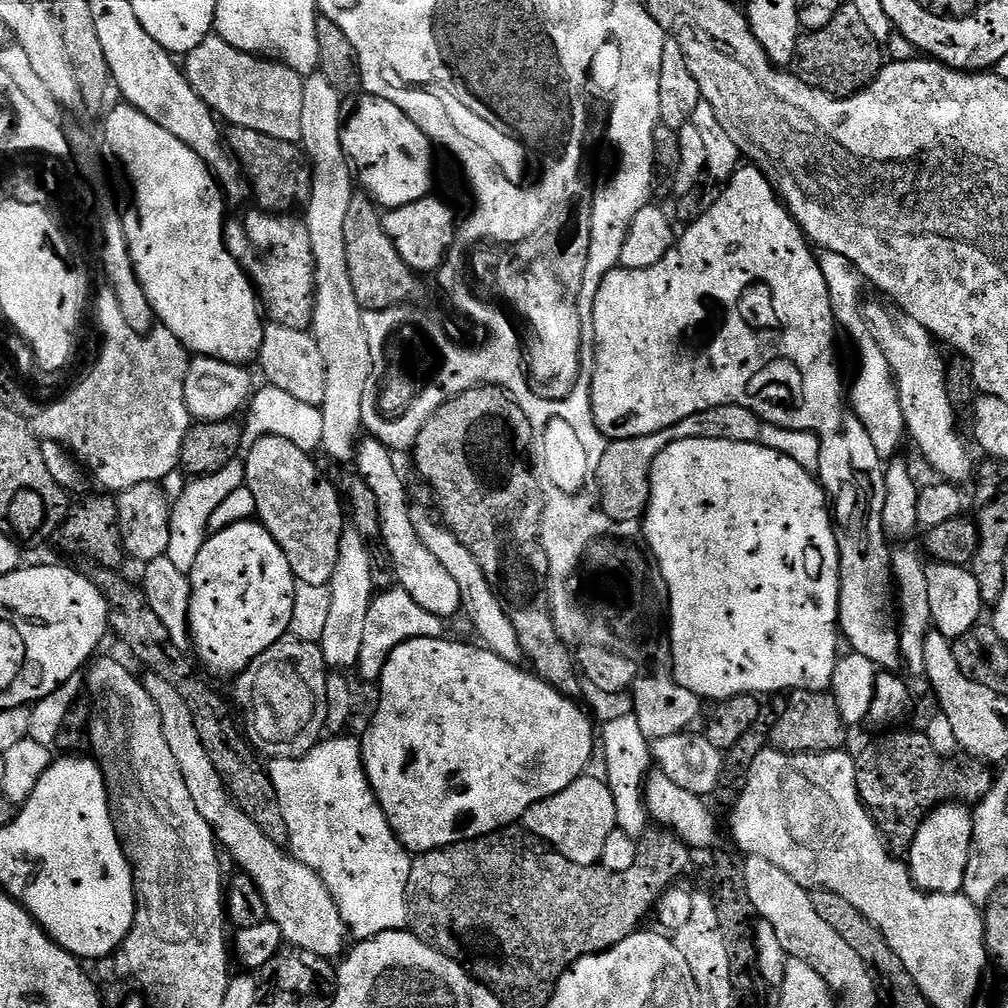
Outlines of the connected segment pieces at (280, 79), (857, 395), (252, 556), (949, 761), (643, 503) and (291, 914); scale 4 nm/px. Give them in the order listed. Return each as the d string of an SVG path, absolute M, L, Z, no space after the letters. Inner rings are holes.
M215 34L187 53L185 60L185 76L191 89L221 121L229 120L233 128L257 130L278 141L300 143L305 79L292 67L271 58L251 56Z
M821 251L818 259L822 278L826 278L826 286L830 290L832 309L836 311L836 322L841 329L844 328L856 339L860 347L860 373L856 376L856 385L850 388L850 408L862 422L864 429L870 434L870 442L874 442L874 450L878 450L880 459L888 462L897 455L900 443L906 440L904 415L898 398L896 382L892 378L892 367L886 362L886 354L878 346L878 342L868 330L868 323L864 320L860 295L866 289L865 281L859 272L853 268L852 263L842 254Z
M255 519L240 521L237 524L222 530L220 533L209 535L208 541L202 546L202 550L198 553L198 562L194 562L190 573L192 582L192 593L190 594L190 618L188 624L192 630L193 647L200 654L199 663L205 669L209 668L218 676L229 676L235 678L241 672L245 672L253 662L260 657L266 650L270 650L270 646L274 646L274 642L278 642L282 637L289 635L292 627L292 615L294 614L294 594L296 593L297 578L290 570L290 562L286 562L286 554L282 554L282 550L278 546L278 542L274 542L271 534L265 530L264 525Z
M897 730L881 735L877 744L868 744L856 756L856 785L860 801L872 813L889 849L907 853L922 822L932 809L949 802L975 806L986 798L994 783L983 760L945 758L932 751L923 732Z
M727 404L714 406L710 410L702 410L698 414L690 414L690 418L682 418L674 426L666 430L658 430L654 434L646 434L638 438L622 438L609 443L605 456L598 465L600 471L600 504L602 512L616 526L643 521L648 512L650 490L652 489L652 467L658 454L666 450L674 442L682 442L686 438L710 438L718 442L757 443L762 431L762 421L746 406Z
M151 671L143 677L142 683L146 694L154 698L158 714L162 714L162 735L166 737L170 751L178 761L182 778L186 778L186 790L190 790L190 796L198 806L198 814L206 818L206 822L215 832L219 847L225 853L228 851L244 867L241 868L243 875L250 877L258 886L258 890L262 890L262 896L266 898L269 921L278 926L278 930L291 947L301 948L325 958L333 958L332 956L336 955L339 957L345 951L344 939L347 941L350 933L344 924L345 913L338 910L322 878L314 870L310 870L310 866L301 864L291 851L270 842L270 838L266 838L266 834L258 830L252 817L238 807L230 795L228 785L218 774L214 762L210 762L210 754L206 746L202 746L202 738L198 738L198 729L194 727L194 714L190 714L190 706L186 706L182 694L178 694L178 690L174 690L174 686L166 682L166 678Z

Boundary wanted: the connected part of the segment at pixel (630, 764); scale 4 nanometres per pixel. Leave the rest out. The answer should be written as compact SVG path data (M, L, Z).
M635 714L608 721L600 730L600 751L604 754L604 768L608 771L606 783L614 794L616 826L626 835L639 841L650 831L648 807L644 805L644 781L652 768L651 743L640 729Z

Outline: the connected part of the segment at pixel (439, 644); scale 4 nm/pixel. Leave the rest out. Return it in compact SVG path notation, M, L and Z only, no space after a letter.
M414 638L402 642L402 646L390 653L378 681L380 701L376 704L376 713L373 714L364 736L362 735L364 769L370 786L390 822L393 834L412 854L436 852L439 848L448 848L463 840L473 840L513 827L517 822L523 821L530 806L549 800L554 794L566 790L566 786L570 786L578 777L585 775L589 771L588 763L592 760L592 747L595 749L598 744L597 733L592 733L593 717L577 701L563 696L557 688L541 680L527 667L506 662L486 647L475 648L472 644L459 644L456 640L448 639Z

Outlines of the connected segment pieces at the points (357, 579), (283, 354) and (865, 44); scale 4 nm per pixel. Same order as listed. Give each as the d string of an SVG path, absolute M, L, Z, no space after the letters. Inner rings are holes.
M354 530L345 531L340 543L338 566L334 566L334 578L330 585L330 615L322 629L320 649L329 669L355 669L362 654L362 637L366 630L366 614L372 605L374 585L372 582L372 560L368 556L369 545L364 537Z
M275 322L265 323L259 364L269 385L309 403L314 409L319 409L323 404L326 398L326 358L322 358L322 350L318 350L318 342L311 331Z
M847 2L841 3L840 12L834 14L830 26L822 26L822 30L805 31L796 47L794 61L795 75L800 77L806 86L817 88L827 96L855 96L863 92L875 80L886 63L886 52L881 41L870 34L866 22Z

